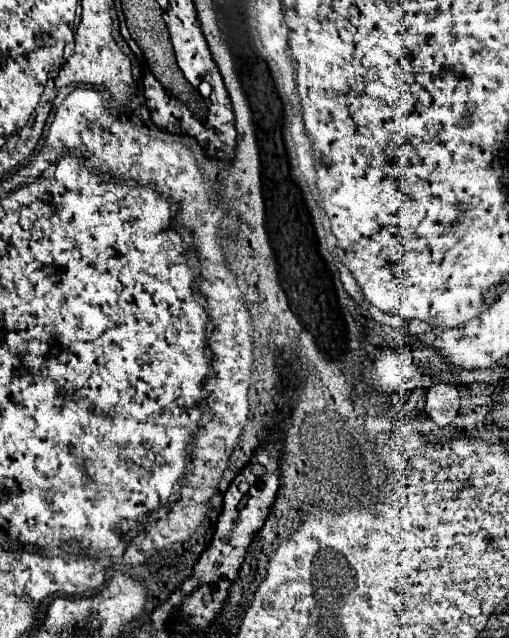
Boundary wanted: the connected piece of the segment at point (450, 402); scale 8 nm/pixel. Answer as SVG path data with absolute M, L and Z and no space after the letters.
M436 383L426 393L426 413L428 417L444 427L450 425L460 409L460 395L458 389L446 383Z

